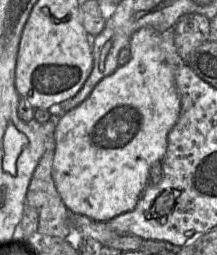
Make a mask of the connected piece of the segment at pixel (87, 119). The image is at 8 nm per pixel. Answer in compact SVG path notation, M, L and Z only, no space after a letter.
M143 27L132 35L129 49L131 57L128 63L103 78L80 105L61 117L55 127L52 177L57 192L72 213L85 215L97 222L107 222L135 208L149 183L152 164L162 161L166 154L168 135L181 110L175 73L179 66L186 63L177 52L174 27L164 32Z

